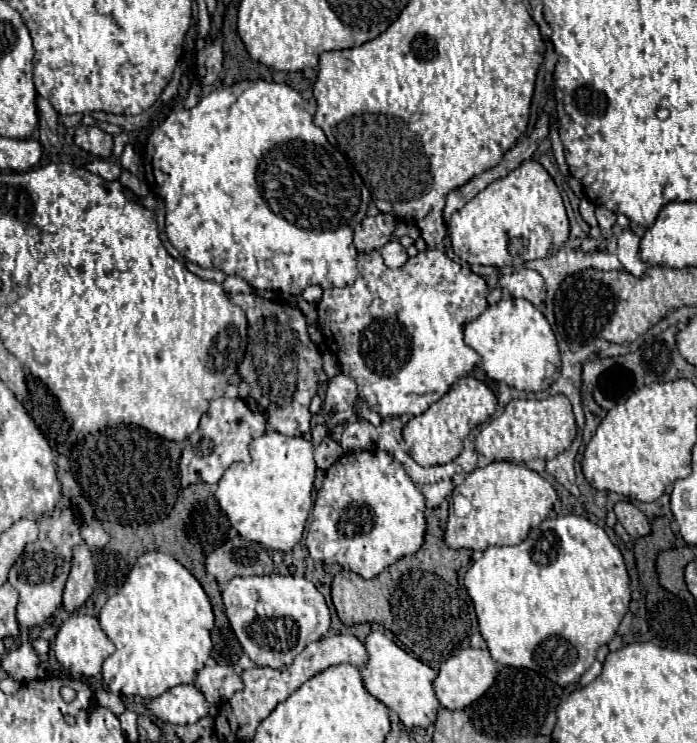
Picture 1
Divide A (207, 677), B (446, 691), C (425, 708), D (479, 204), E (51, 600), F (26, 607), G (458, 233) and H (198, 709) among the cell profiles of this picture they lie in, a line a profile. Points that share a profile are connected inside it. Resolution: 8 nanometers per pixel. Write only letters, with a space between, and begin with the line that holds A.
A
B
C
D G
E F
H

